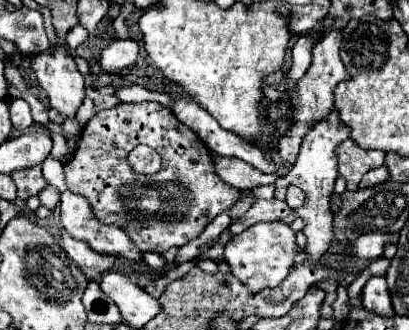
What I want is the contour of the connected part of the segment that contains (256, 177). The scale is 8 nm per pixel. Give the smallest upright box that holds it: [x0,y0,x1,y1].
[215,157,282,189]

